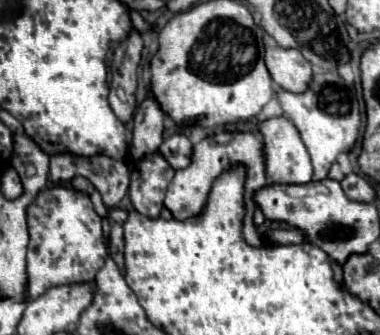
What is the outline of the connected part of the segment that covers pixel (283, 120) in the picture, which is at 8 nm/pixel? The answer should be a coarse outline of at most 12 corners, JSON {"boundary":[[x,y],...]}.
{"boundary":[[286,116],[258,122],[266,176],[312,180],[308,150]]}

